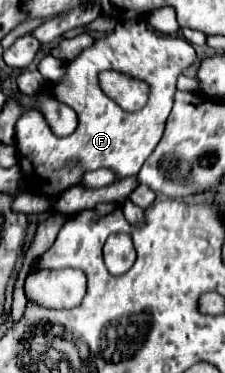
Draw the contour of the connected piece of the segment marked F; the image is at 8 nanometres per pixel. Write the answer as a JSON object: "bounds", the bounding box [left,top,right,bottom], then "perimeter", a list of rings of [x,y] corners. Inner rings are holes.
{"bounds":[16,18,196,194],"perimeter":[[[142,18],[122,20],[116,30],[106,38],[86,48],[74,62],[66,64],[66,76],[52,88],[52,94],[72,106],[78,114],[78,128],[66,138],[52,134],[50,126],[38,110],[30,110],[16,122],[16,148],[20,154],[20,168],[30,190],[42,194],[60,194],[82,180],[86,170],[112,168],[118,178],[136,174],[158,146],[166,118],[172,110],[176,78],[196,60],[196,50],[180,36],[166,36],[150,30]],[[104,70],[120,70],[150,84],[150,100],[138,112],[122,110],[108,98],[100,84],[98,74]]]}

